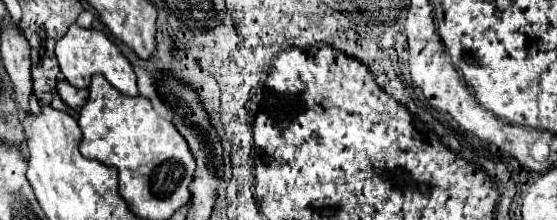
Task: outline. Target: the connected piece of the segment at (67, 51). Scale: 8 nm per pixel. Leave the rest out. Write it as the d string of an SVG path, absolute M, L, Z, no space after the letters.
M71 24L67 34L57 40L55 56L59 60L59 68L65 80L75 88L87 88L93 74L103 74L111 86L115 86L121 94L137 96L137 76L129 64L129 60L121 54L121 50L99 30L87 30L77 24Z

